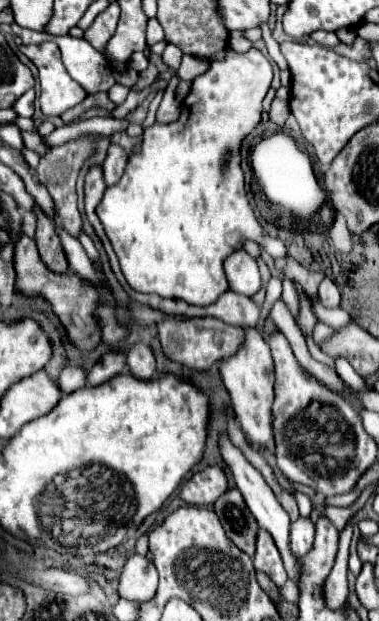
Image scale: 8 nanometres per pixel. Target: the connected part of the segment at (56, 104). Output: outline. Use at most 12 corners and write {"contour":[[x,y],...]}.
{"contour":[[53,41],[21,45],[39,71],[41,111],[60,116],[85,99]]}

